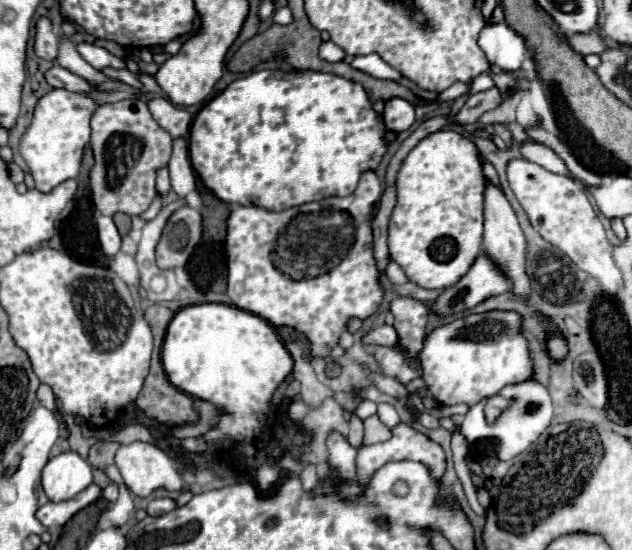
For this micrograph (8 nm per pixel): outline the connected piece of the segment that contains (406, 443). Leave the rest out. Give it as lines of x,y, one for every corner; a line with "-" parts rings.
400,422
400,424
396,424
392,428
392,438
390,440
380,442
380,444
372,444
372,446
362,446
358,450
358,456
356,456
356,472
358,472
360,486
362,488
368,488
368,482
372,480
374,472
380,466
384,466
388,462
398,462
398,460
414,460
414,462
424,464
430,470
430,474
432,474
432,478
436,482
440,482
442,476
444,476
444,472
446,472
446,456
444,456
442,446
436,444
436,442
432,442
428,436
424,436
418,430
414,430
412,426
408,426
406,422

